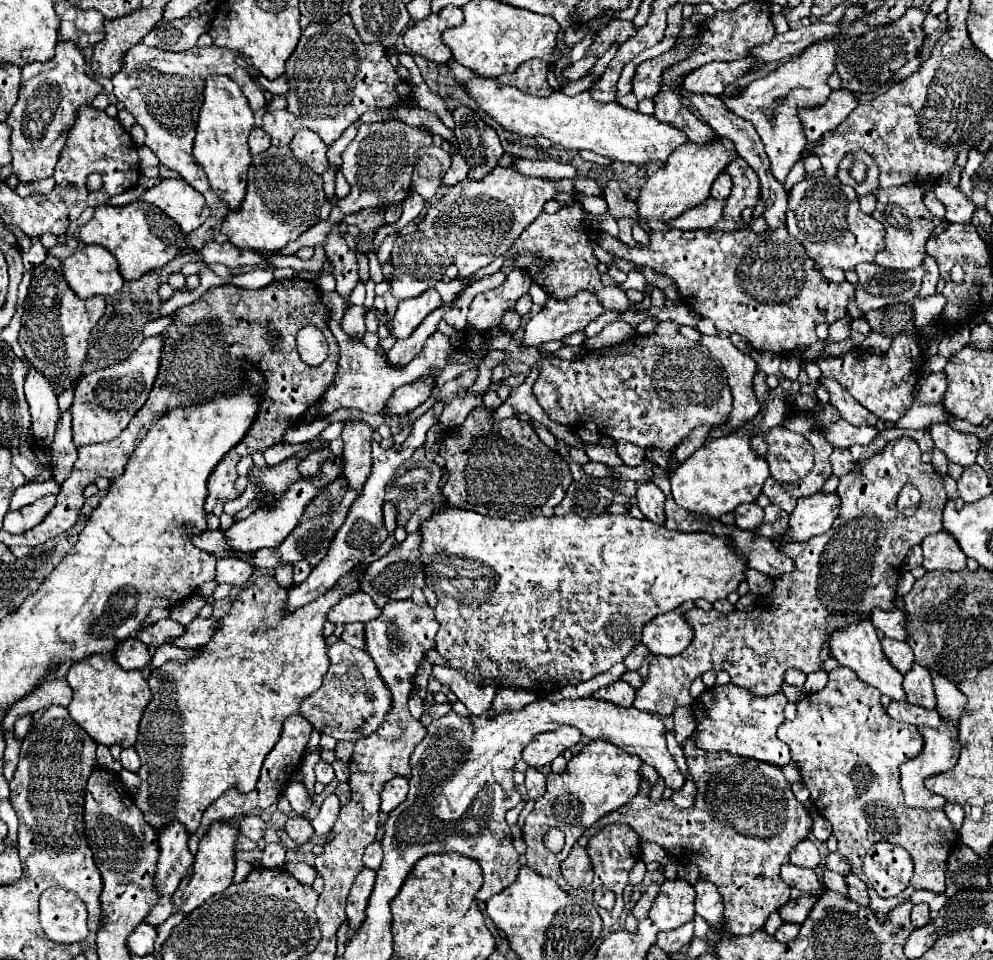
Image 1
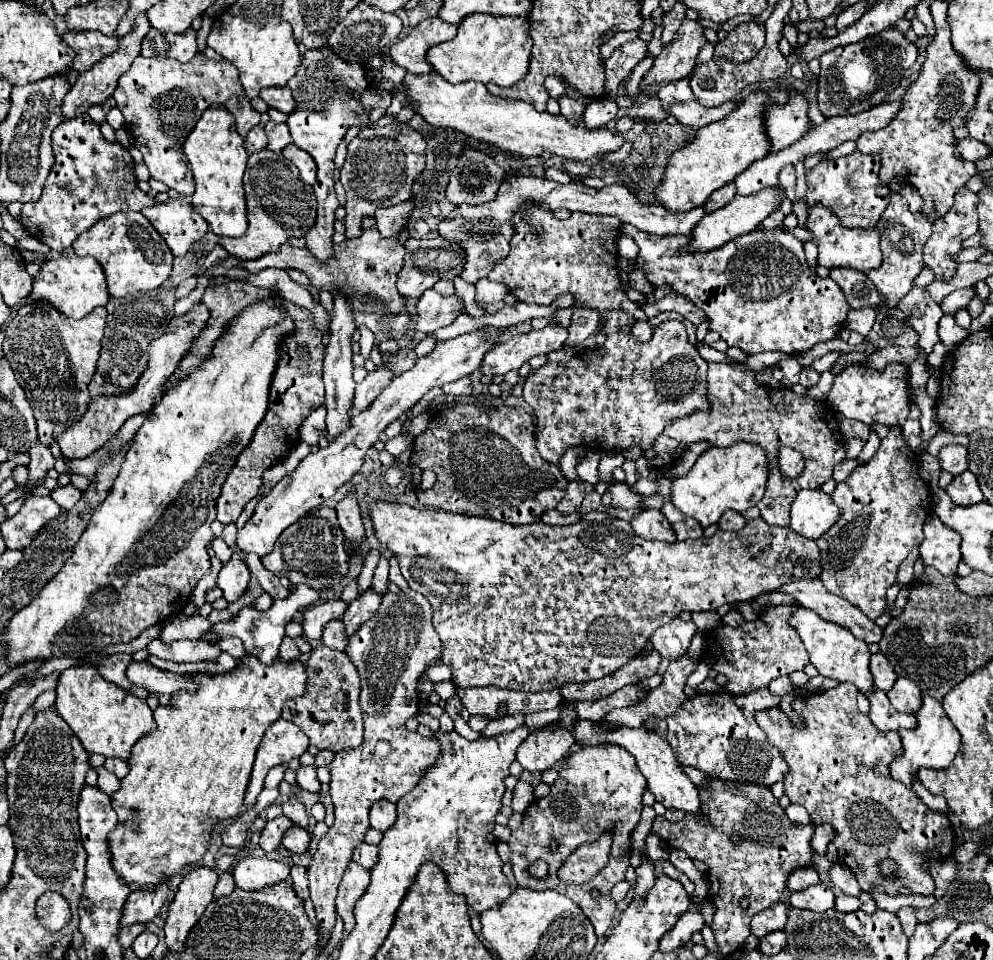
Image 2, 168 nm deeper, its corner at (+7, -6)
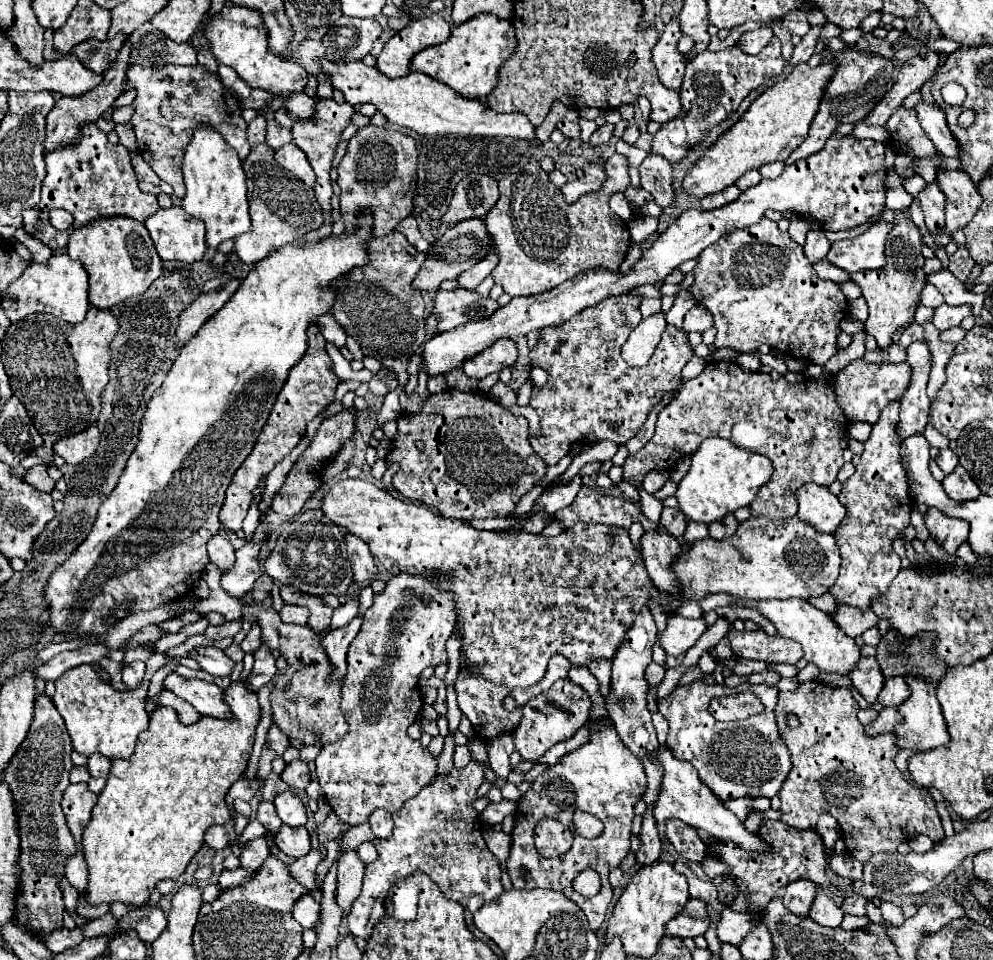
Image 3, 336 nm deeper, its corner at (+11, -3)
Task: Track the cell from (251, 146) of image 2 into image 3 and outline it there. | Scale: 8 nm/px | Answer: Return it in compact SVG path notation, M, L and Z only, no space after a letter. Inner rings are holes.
M256 116L248 124L248 142L250 142L250 146L256 146L256 144L262 144L264 138L266 138L266 118Z

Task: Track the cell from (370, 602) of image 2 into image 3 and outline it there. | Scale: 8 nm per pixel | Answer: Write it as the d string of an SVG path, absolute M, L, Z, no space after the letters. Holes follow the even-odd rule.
M356 616L350 624L336 628L324 636L322 646L330 656L330 664L334 664L334 668L330 670L330 680L342 680L346 676L346 652L350 642L356 638L360 630L360 624L362 624L362 616Z

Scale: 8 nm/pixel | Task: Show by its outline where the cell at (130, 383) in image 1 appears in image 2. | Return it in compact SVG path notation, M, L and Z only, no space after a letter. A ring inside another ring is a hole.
M196 303L186 315L174 319L170 329L164 335L158 337L158 357L156 357L156 341L150 341L148 367L140 375L138 383L134 385L134 391L128 391L126 395L98 395L98 399L92 399L90 407L86 409L86 415L82 415L82 419L78 423L74 423L74 427L70 427L62 435L58 435L62 455L66 459L84 459L84 457L88 457L98 447L102 447L124 425L124 421L128 417L132 417L136 413L142 413L142 411L148 411L154 403L154 397L158 395L158 391L162 391L162 385L174 373L178 361L190 349L190 343L194 341L198 331L206 325L206 321L208 321L208 311L206 311L204 303Z

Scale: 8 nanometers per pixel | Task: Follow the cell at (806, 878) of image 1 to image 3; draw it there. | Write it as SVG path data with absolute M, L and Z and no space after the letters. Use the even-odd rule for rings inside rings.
M820 892L814 900L814 906L810 910L810 918L822 926L828 926L828 928L836 928L842 924L842 918L844 918L844 912L842 908L838 908L834 904L834 900L830 898L830 894L826 892Z

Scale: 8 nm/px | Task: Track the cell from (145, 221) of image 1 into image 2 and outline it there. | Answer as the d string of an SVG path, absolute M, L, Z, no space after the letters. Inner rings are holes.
M122 211L96 221L74 241L72 247L76 255L92 255L102 265L106 273L108 293L116 299L138 291L158 289L168 279L174 261L174 255L162 239L162 235L158 235L154 225L146 221L146 217L140 211Z

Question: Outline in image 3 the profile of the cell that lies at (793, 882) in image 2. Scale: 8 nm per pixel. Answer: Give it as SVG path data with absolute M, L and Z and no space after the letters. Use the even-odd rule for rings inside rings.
M796 880L786 886L786 894L782 902L792 914L800 918L808 918L810 904L814 904L814 896L816 896L816 886L810 880Z

